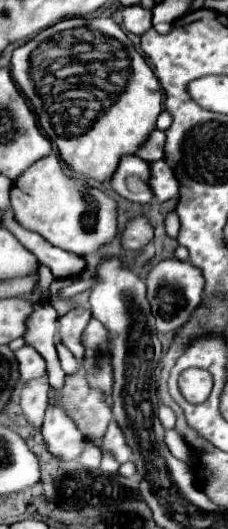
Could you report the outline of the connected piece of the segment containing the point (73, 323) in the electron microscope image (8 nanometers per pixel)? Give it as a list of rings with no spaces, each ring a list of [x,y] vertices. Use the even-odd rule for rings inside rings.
[[[73,308],[61,318],[61,330],[59,338],[61,342],[77,356],[83,358],[83,346],[81,346],[81,334],[91,320],[91,310],[89,308]]]

